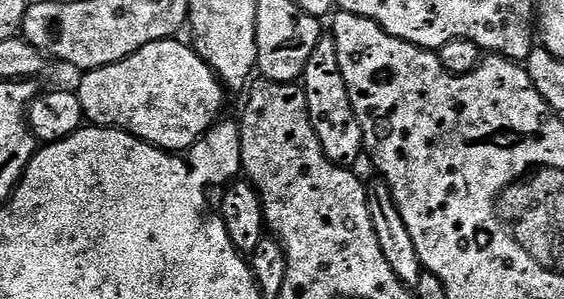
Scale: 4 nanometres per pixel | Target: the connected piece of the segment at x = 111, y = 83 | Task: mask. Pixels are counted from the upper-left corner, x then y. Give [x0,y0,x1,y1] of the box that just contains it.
[75,38,226,154]

